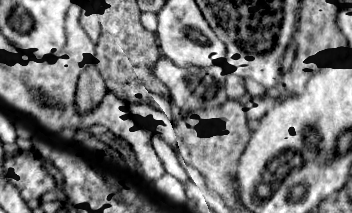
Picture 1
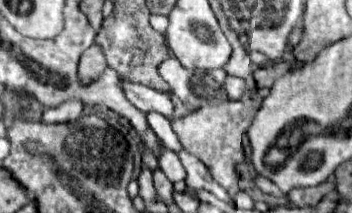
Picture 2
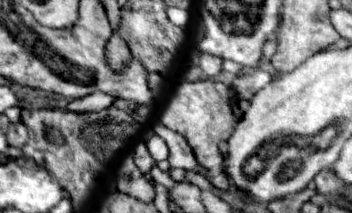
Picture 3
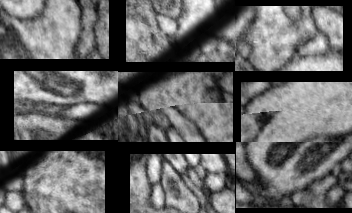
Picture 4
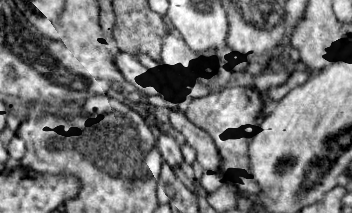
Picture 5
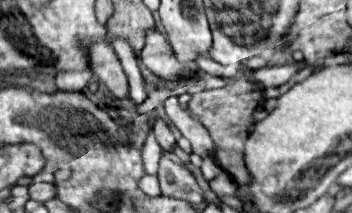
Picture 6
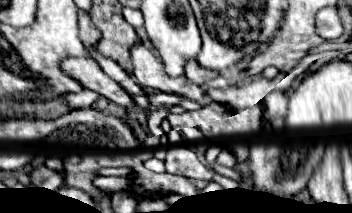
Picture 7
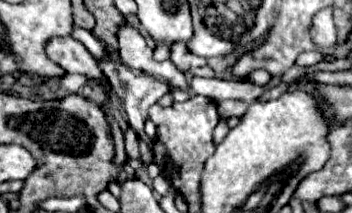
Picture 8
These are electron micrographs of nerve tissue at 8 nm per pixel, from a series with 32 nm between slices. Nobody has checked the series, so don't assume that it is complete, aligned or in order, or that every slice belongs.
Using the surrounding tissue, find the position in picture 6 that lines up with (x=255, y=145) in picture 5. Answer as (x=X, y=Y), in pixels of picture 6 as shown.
(x=255, y=137)

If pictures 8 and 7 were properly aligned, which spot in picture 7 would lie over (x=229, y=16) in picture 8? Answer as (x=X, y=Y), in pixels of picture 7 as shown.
(x=234, y=23)

